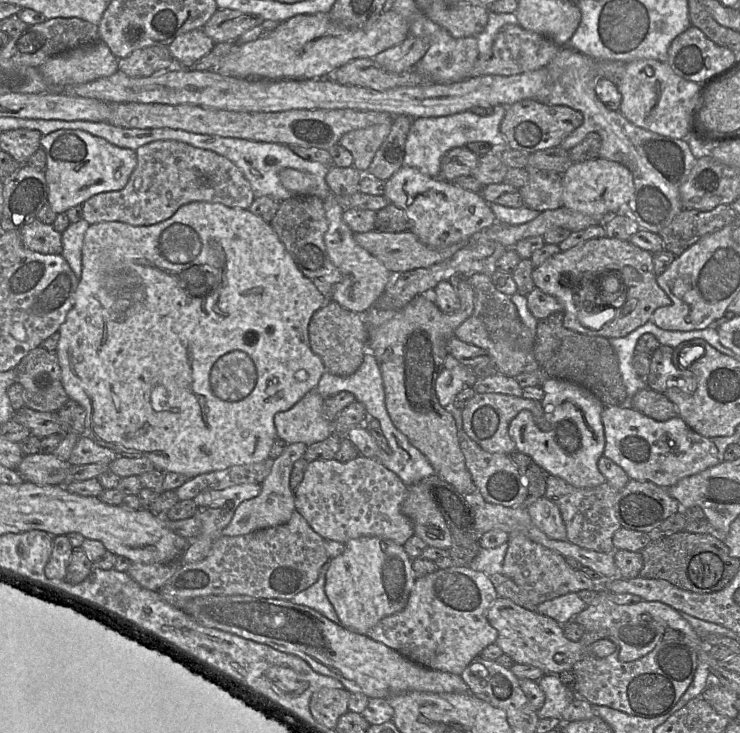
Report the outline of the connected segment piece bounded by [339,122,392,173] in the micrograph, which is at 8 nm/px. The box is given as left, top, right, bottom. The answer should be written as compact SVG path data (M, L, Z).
M392 122L377 124L344 134L339 144L353 156L353 167L361 173L367 170L381 144L387 138Z

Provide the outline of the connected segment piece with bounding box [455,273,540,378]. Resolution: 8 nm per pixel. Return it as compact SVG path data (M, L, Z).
M485 274L468 276L468 282L474 291L474 309L471 316L456 329L455 336L467 344L486 350L493 367L505 376L514 378L521 373L540 369L533 350L525 351L519 348L519 335L524 324L511 297L498 291L491 277Z

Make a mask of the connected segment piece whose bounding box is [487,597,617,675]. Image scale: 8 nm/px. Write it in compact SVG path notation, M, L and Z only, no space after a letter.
M497 598L487 613L487 619L498 632L495 644L503 653L514 663L537 667L545 674L558 675L563 671L572 671L574 664L586 656L603 658L617 649L617 644L609 639L600 639L589 646L573 642L564 635L563 626L554 619L522 608L507 598Z

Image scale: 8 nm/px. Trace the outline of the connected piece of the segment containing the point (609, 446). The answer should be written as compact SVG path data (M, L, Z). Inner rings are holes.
M604 406L601 416L605 431L603 455L620 466L630 479L650 481L669 488L681 479L715 466L723 460L713 441L692 430L679 416L666 421L656 421L633 408L620 406Z

